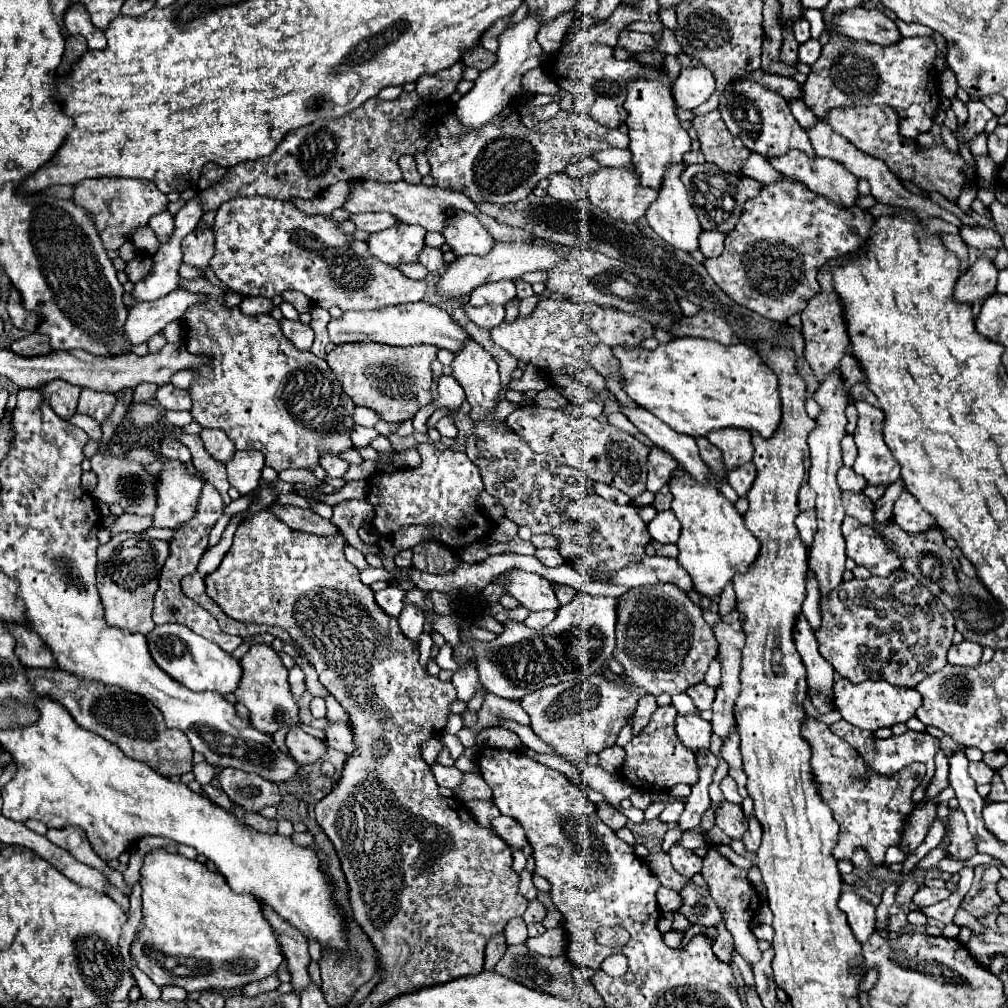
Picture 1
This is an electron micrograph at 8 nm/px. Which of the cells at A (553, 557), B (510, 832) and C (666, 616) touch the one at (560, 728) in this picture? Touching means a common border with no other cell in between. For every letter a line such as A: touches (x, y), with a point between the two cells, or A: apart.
A: apart
B: apart
C: touches (635, 683)

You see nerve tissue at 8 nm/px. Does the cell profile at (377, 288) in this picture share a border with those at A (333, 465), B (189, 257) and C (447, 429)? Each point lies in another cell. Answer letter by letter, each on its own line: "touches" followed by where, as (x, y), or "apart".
A: apart
B: touches (213, 246)
C: apart

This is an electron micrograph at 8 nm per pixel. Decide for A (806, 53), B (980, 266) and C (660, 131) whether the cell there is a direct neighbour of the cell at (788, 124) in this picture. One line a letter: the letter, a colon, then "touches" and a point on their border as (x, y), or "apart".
A: apart
B: apart
C: apart

